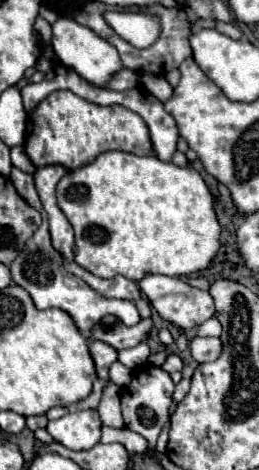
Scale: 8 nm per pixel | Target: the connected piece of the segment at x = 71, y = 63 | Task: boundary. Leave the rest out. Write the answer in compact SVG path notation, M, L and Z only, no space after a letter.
M63 16L53 24L53 50L65 66L69 66L81 78L85 78L87 82L95 86L105 86L109 76L123 68L117 50L109 42L105 42L101 36L93 34L93 30L89 30L87 26L81 26L73 18Z

